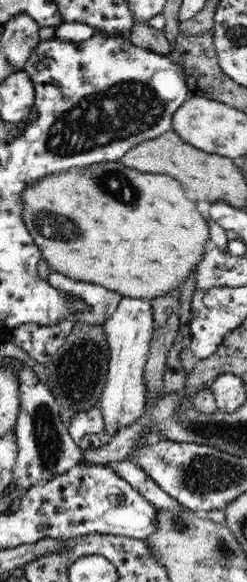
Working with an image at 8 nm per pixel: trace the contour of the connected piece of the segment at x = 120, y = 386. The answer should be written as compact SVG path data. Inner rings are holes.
M124 297L116 312L103 323L104 334L108 339L109 362L102 400L98 403L104 417L106 433L110 436L114 436L121 428L139 419L148 407L143 376L151 349L154 326L152 316L151 300Z

